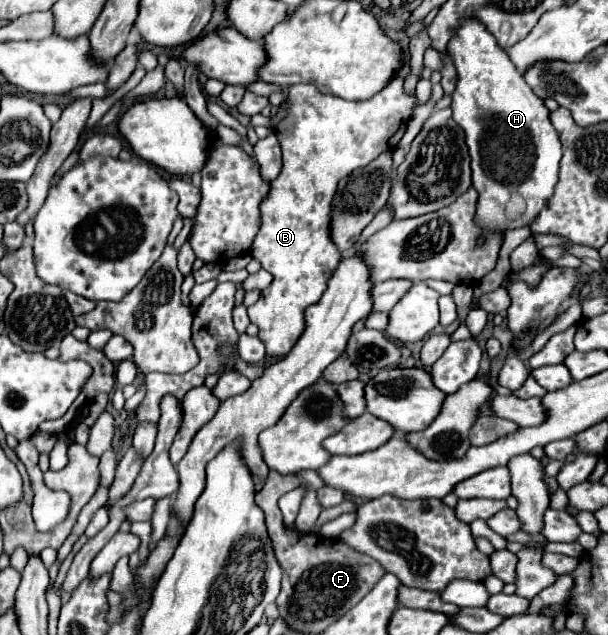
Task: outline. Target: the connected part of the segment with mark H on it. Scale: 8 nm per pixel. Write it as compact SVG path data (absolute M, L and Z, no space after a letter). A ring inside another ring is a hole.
M465 19L455 39L449 41L449 57L457 69L457 85L453 93L453 119L463 127L467 137L467 147L471 155L473 169L473 187L479 193L475 221L481 231L489 233L505 233L507 229L519 229L531 225L537 215L547 207L547 201L553 197L555 185L559 181L559 165L561 165L561 139L549 119L549 109L545 103L529 89L523 75L513 67L507 59L509 55L491 39L489 31L475 19ZM513 195L519 195L525 201L525 213L521 213L515 221L505 217L505 207Z

